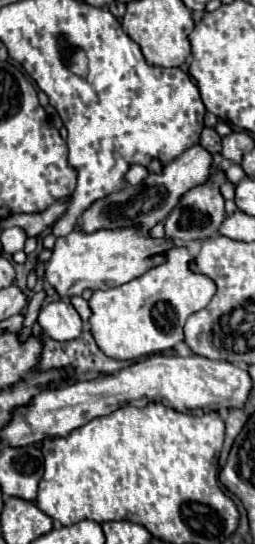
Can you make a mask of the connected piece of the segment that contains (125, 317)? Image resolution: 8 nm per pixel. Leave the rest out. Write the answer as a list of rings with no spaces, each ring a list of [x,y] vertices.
[[[178,245],[166,251],[166,261],[162,265],[156,265],[152,269],[148,269],[144,275],[114,287],[114,289],[106,289],[106,291],[94,291],[90,303],[92,309],[92,317],[90,317],[90,327],[92,327],[92,335],[98,343],[98,347],[114,359],[138,359],[142,355],[152,355],[152,353],[162,353],[172,349],[176,343],[180,343],[184,339],[184,323],[186,319],[204,309],[210,299],[216,293],[216,283],[210,277],[204,277],[202,273],[196,273],[190,269],[190,263],[194,261],[194,255],[188,251],[188,247]]]

